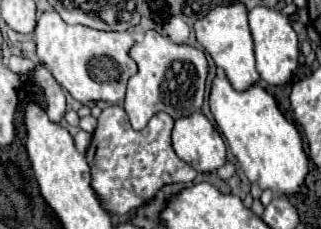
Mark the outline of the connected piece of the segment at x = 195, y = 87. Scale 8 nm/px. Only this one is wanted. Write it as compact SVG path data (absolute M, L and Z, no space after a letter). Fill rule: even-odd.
M148 30L144 40L132 46L130 56L138 64L138 74L128 80L124 110L134 130L142 130L156 112L166 112L172 118L184 118L200 112L210 70L202 50L174 44L168 36L162 36L156 30Z

